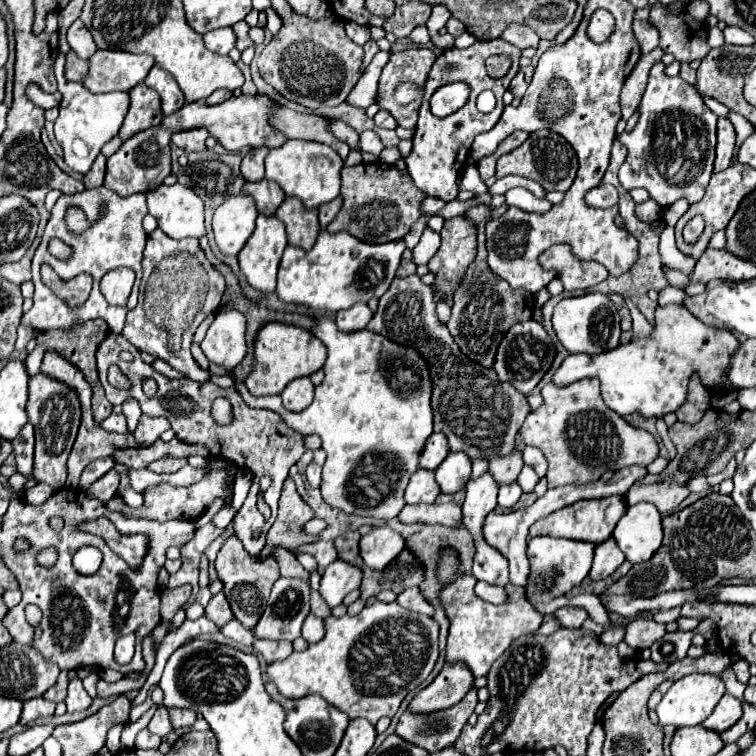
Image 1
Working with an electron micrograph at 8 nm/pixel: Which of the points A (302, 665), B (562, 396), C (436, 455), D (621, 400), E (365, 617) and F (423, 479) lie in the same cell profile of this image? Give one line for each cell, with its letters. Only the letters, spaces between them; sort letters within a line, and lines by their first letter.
A E
B
C
D
F

